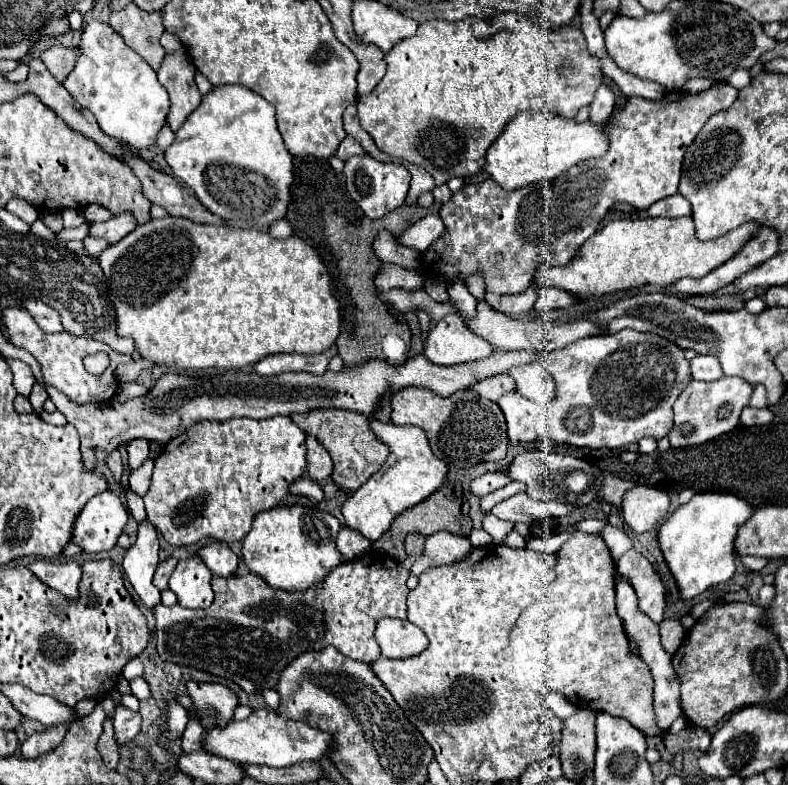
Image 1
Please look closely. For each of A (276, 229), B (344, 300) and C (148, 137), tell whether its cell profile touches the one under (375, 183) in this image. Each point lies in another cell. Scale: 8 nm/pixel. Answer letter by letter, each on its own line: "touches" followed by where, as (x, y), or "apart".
A: apart
B: touches (360, 207)
C: apart

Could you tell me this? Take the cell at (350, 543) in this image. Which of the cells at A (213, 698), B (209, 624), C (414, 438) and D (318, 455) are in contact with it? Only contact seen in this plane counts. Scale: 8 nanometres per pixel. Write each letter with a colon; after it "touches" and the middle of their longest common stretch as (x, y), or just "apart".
A: apart
B: touches (358, 557)
C: touches (359, 533)
D: apart

